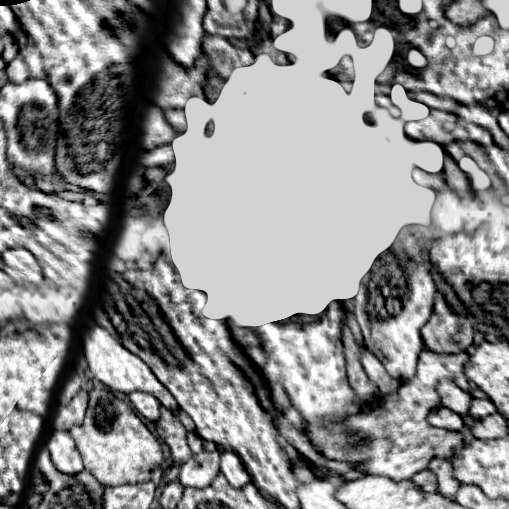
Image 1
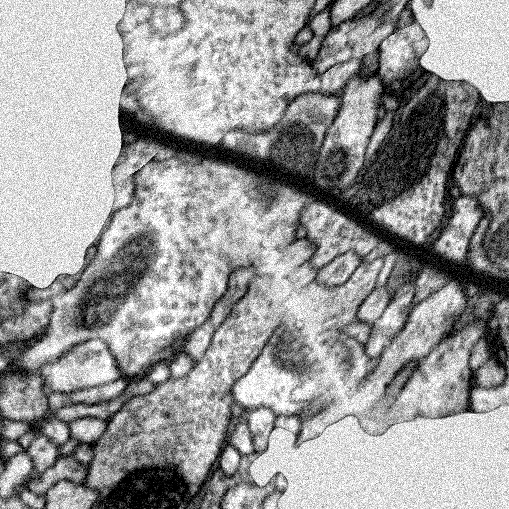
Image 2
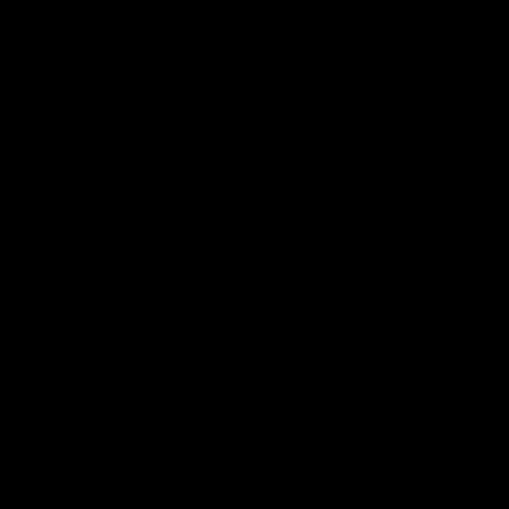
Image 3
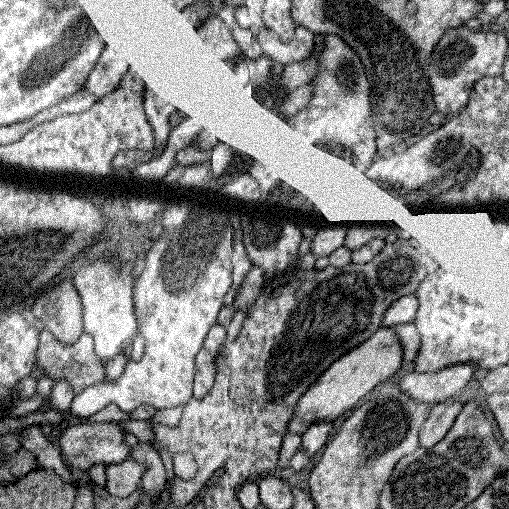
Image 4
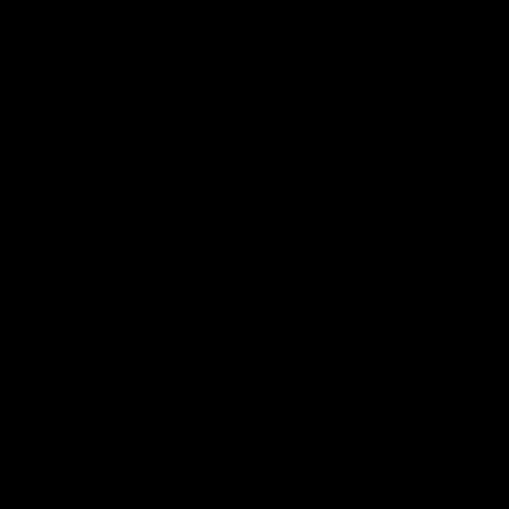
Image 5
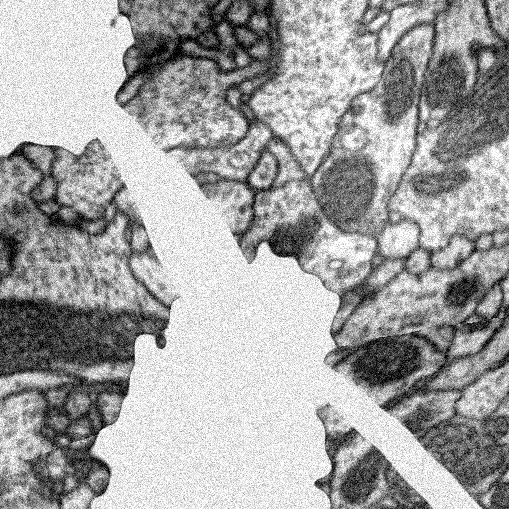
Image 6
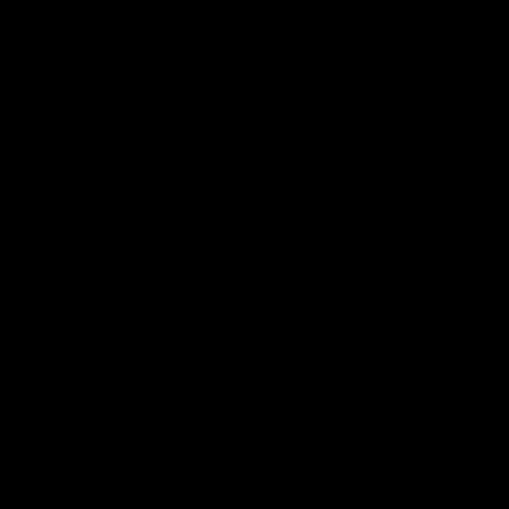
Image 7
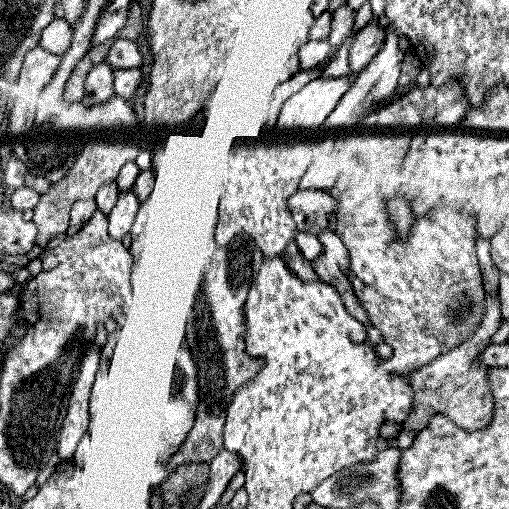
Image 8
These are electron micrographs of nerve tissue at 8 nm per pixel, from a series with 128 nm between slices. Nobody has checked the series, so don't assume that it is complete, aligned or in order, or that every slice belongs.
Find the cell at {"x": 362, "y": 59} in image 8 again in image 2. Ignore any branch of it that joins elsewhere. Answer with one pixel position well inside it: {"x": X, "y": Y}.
{"x": 20, "y": 398}

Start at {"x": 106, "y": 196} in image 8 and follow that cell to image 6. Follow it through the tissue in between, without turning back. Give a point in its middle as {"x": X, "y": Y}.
{"x": 418, "y": 261}

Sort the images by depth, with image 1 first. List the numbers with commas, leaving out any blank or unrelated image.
1, 4, 6, 2, 8

